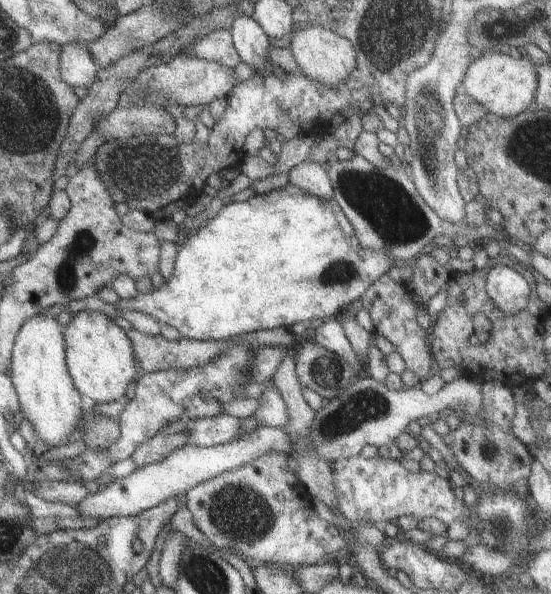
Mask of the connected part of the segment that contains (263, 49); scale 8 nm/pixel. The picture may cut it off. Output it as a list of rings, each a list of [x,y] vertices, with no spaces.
[[[235,16],[228,30],[241,62],[251,66],[253,72],[262,73],[272,47],[265,31],[251,16]]]

